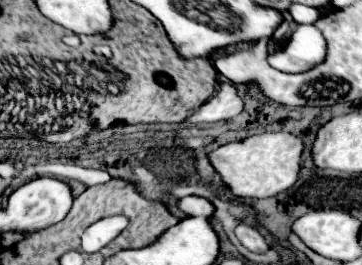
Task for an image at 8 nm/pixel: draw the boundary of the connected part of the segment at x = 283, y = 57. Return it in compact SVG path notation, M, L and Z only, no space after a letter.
M298 25L282 49L268 63L284 73L304 73L326 61L326 37L316 25Z

